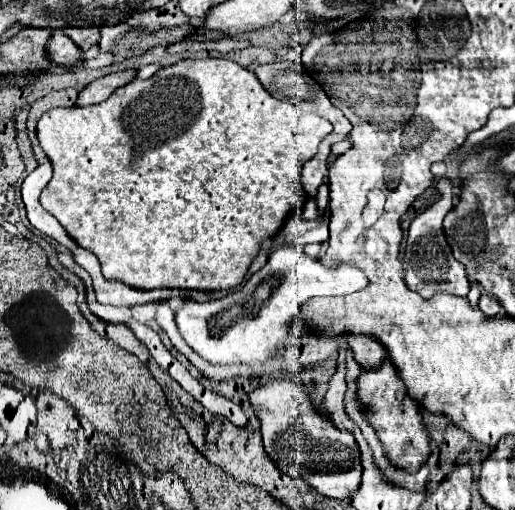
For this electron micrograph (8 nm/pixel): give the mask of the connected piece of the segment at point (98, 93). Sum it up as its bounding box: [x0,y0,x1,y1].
[77,70,135,106]

